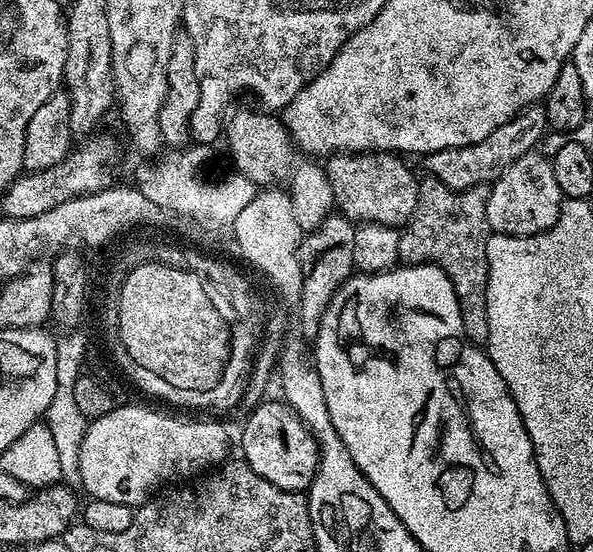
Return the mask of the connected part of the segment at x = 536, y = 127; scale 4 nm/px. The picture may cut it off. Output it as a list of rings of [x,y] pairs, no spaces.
[[[531,105],[526,110],[519,111],[510,122],[492,129],[492,133],[484,137],[484,141],[476,141],[467,147],[449,147],[429,152],[425,156],[425,174],[429,178],[439,179],[453,191],[493,184],[519,157],[529,155],[535,150],[534,142],[541,137],[545,122],[545,110],[541,106]]]

